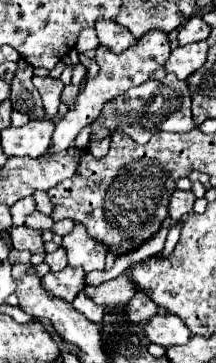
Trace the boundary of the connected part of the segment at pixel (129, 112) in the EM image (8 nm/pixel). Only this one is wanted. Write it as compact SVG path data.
M167 74L163 80L157 80L157 82L145 82L145 86L137 86L117 98L105 102L101 116L93 124L91 134L95 138L103 138L103 136L107 136L105 130L109 130L109 132L121 130L121 132L129 134L137 144L145 144L161 128L167 132L187 132L193 128L189 86L187 86L187 82L181 82L179 78L175 78L173 74Z

